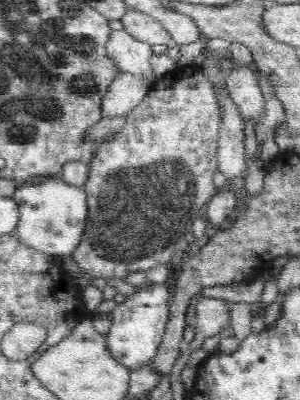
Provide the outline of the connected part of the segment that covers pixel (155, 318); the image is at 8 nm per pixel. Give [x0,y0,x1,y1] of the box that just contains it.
[105,283,172,371]

